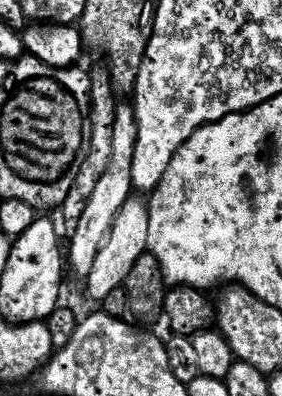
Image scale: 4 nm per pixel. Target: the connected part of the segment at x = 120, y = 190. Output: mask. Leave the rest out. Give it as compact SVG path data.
M119 106L116 112L116 125L112 129L112 161L108 161L108 170L96 185L88 206L80 216L80 221L72 228L74 235L68 239L68 267L79 275L79 280L86 280L92 273L92 265L96 265L96 257L100 249L104 249L104 241L108 241L108 233L112 233L112 225L124 209L124 205L132 198L134 182L132 181L132 157L136 154L136 135L138 125L133 106Z

